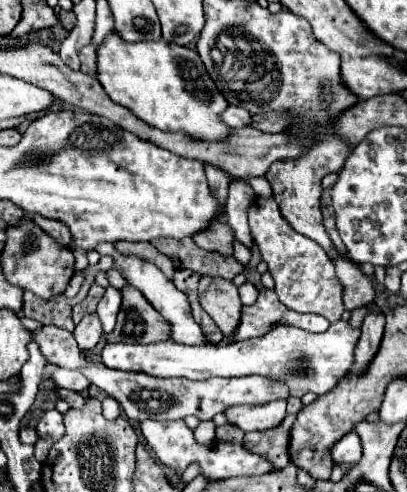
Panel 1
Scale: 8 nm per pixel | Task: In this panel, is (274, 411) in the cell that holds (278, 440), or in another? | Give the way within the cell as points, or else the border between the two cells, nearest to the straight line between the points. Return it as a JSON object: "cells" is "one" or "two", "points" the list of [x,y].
{"cells":"two","points":[[246,433],[254,431],[265,431],[270,430],[271,428],[278,428],[280,427],[281,422],[283,422],[283,420],[285,419],[286,413]]}

